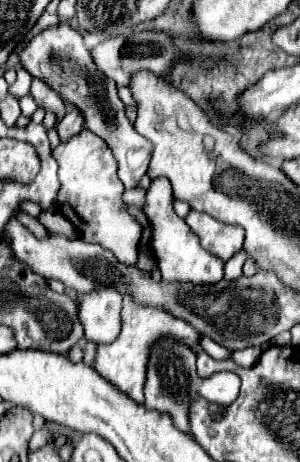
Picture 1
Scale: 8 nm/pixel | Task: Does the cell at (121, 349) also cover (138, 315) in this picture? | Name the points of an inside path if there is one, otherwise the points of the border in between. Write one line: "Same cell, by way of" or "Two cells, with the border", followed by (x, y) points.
Same cell, by way of (135, 331)

